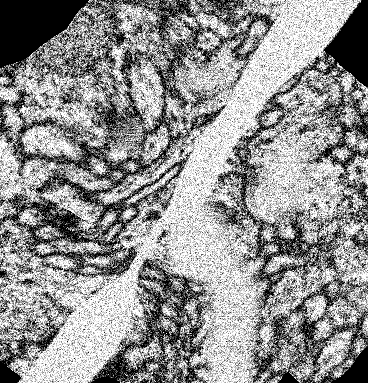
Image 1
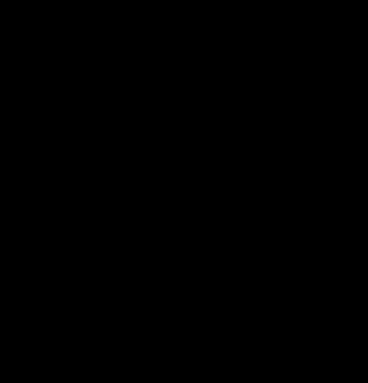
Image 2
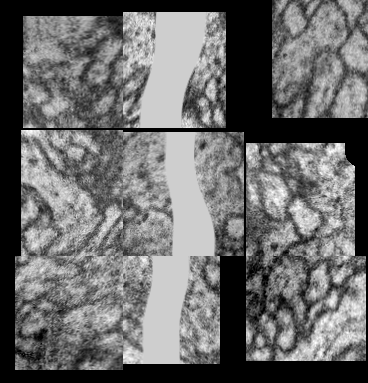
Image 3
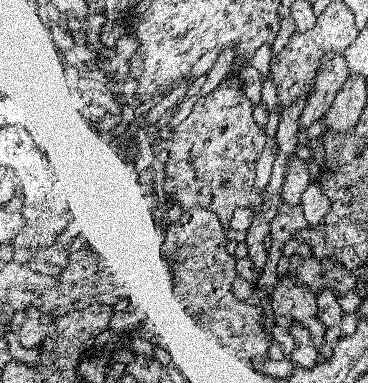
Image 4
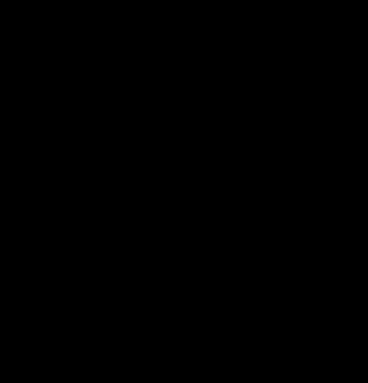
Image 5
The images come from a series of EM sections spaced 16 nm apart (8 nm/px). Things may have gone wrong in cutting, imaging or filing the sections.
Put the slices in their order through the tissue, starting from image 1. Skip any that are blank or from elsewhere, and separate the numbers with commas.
1, 4, 3

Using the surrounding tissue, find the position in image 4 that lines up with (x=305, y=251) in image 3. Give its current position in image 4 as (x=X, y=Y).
(x=310, y=236)

